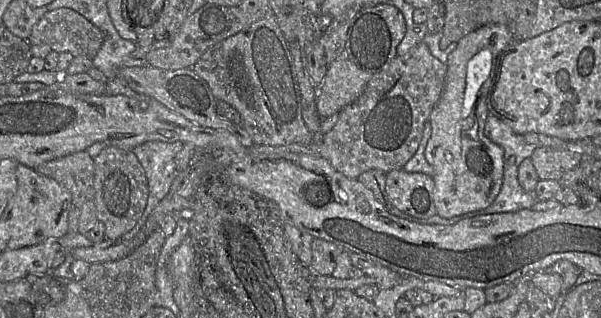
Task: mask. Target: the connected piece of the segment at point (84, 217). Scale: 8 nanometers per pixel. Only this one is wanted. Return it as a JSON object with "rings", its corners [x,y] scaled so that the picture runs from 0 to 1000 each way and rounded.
{"rings":[[[143,472],[65,519],[63,544],[93,566],[120,619],[131,657],[130,730],[145,739],[163,698],[158,648],[156,500]]]}

